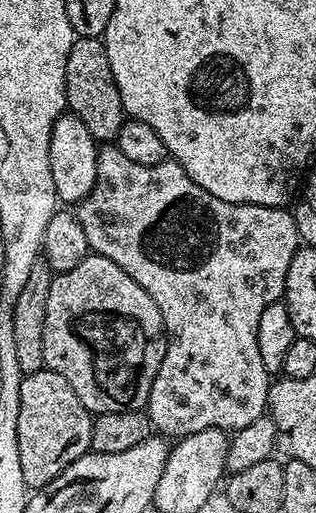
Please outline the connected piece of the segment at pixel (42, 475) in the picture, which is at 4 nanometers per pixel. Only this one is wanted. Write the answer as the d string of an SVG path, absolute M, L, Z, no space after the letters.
M43 368L26 374L20 385L18 436L19 457L26 488L36 491L46 486L92 445L93 415L80 402L63 375Z

